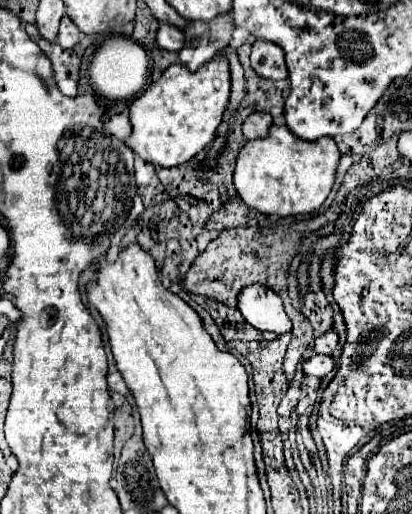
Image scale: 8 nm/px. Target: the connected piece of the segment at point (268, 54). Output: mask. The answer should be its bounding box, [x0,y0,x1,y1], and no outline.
[250,39,288,79]

